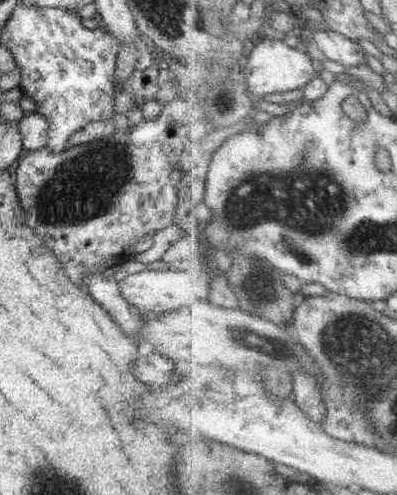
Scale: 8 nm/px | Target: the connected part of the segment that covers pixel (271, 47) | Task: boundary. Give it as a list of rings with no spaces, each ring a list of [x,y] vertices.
[[[277,36],[274,40],[264,39],[255,45],[245,68],[246,84],[254,97],[262,98],[266,94],[284,93],[305,88],[311,80],[319,76],[321,65],[311,53],[288,46],[282,36]]]

